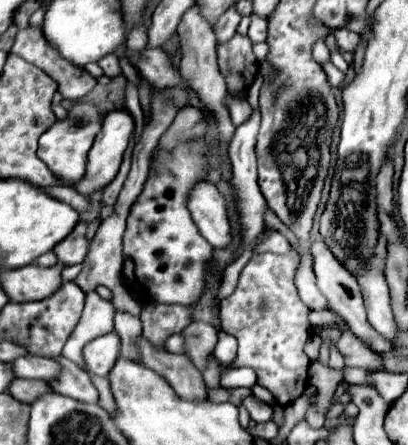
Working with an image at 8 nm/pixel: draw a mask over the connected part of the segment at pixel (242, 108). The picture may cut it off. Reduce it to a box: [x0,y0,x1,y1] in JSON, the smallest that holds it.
[226,94,252,127]

